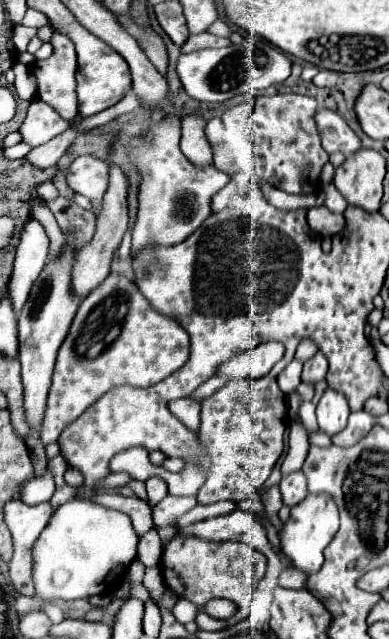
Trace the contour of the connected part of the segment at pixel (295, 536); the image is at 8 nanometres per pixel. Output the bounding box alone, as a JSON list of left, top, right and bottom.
[281,493,339,573]

